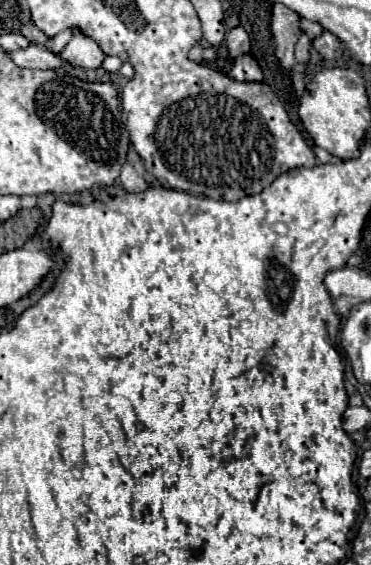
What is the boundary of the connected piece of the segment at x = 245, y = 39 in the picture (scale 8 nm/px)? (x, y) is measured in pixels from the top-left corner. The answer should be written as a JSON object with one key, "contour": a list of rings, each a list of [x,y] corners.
{"contour":[[[234,27],[230,29],[228,37],[226,37],[226,45],[228,45],[228,53],[230,57],[236,57],[240,53],[250,51],[250,37],[246,33],[244,27]]]}

